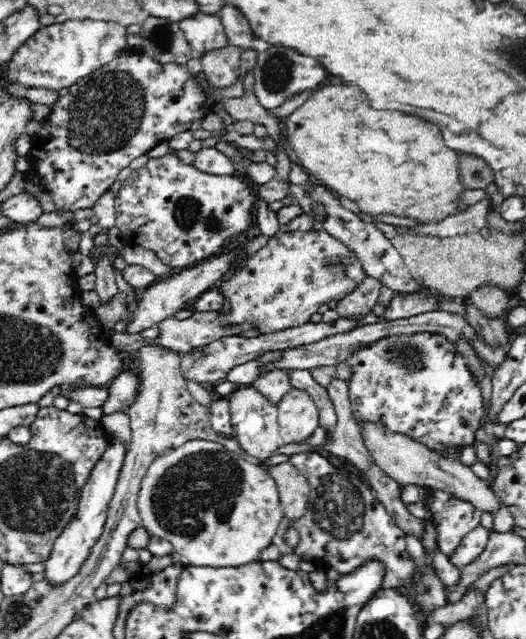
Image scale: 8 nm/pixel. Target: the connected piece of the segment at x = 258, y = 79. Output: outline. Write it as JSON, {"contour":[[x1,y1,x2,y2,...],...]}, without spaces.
{"contour":[[271,44,263,52,257,52,253,67,255,93,260,104,272,110,282,106,285,100,301,91,316,88,326,78,326,69,311,56,306,56,296,49,284,45]]}

